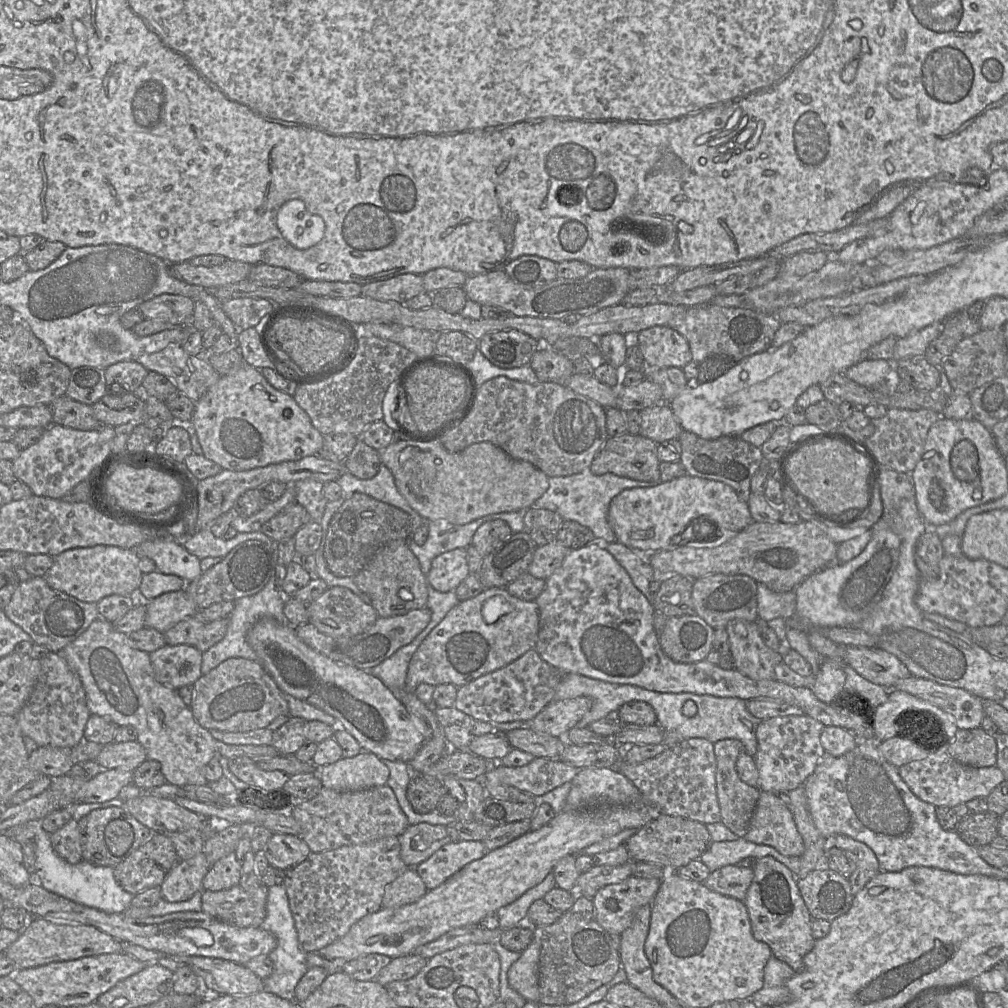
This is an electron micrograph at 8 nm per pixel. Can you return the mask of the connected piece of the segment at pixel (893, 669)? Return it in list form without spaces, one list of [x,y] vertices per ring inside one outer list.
[[[845,647],[843,663],[887,690],[899,680],[911,676],[908,668],[895,655],[878,647]]]

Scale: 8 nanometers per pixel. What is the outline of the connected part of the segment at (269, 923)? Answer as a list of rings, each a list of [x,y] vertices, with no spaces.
[[[284,885],[268,887],[266,917],[260,927],[272,933],[277,939],[276,947],[268,955],[273,963],[273,972],[268,978],[263,979],[263,991],[288,1001],[294,1001],[295,988],[310,967],[322,967],[328,974],[341,971],[343,963],[327,960],[318,952],[306,953],[301,948]]]

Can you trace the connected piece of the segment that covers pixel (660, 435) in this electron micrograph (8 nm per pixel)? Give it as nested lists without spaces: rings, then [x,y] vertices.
[[[661,402],[640,412],[640,435],[657,444],[677,439],[683,431],[669,404]]]

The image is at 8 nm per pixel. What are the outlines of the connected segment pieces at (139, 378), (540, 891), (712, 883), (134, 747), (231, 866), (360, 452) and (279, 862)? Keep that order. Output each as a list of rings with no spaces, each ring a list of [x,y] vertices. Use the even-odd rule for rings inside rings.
[[[121,361],[104,369],[106,394],[140,393],[148,370],[136,361]]]
[[[551,872],[540,884],[529,889],[516,901],[501,907],[497,911],[499,928],[506,930],[515,927],[519,922],[525,922],[531,904],[538,899],[543,899],[544,896],[556,886],[554,874]]]
[[[728,865],[711,872],[704,885],[714,892],[744,901],[753,878],[752,868]]]
[[[129,741],[104,745],[96,762],[103,769],[120,768],[134,772],[145,760],[147,756],[144,747],[138,741]]]
[[[235,853],[219,859],[210,867],[202,881],[202,887],[209,891],[232,888],[240,883],[241,863]]]
[[[358,439],[343,464],[348,472],[360,479],[373,478],[379,471],[381,459],[378,450]]]
[[[273,833],[265,853],[270,866],[287,871],[303,862],[311,850],[299,836]]]

